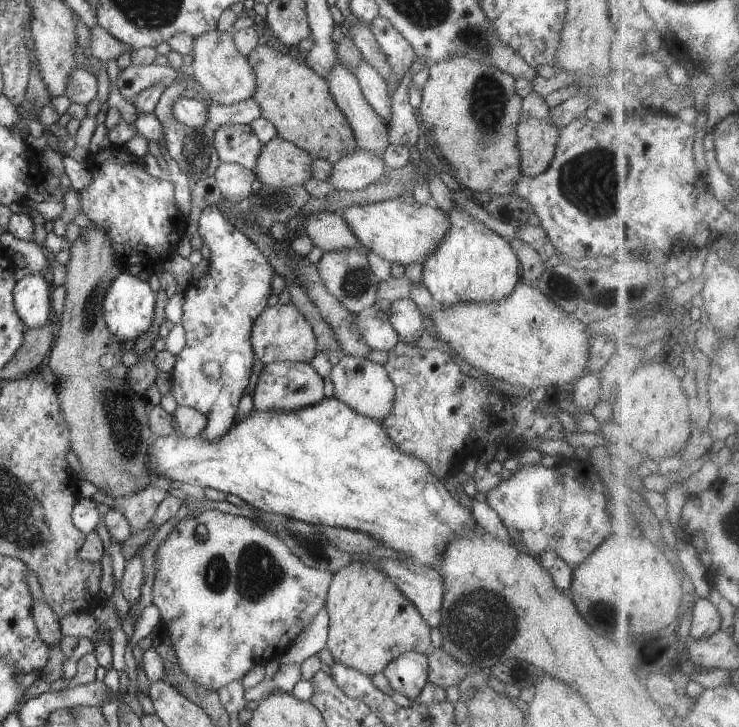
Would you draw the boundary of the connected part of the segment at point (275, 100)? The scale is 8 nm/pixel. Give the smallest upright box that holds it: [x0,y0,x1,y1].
[246,44,356,164]

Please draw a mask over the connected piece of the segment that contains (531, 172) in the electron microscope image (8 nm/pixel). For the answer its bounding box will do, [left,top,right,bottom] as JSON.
[516,117,560,177]

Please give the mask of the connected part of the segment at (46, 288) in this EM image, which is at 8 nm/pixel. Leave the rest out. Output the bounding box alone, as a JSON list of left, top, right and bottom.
[13,274,54,330]

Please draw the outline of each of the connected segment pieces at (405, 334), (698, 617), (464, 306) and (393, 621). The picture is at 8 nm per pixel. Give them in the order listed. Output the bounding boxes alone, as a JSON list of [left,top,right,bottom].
[[387,297,425,345],[690,599,723,640],[432,280,592,392],[325,561,431,677]]

